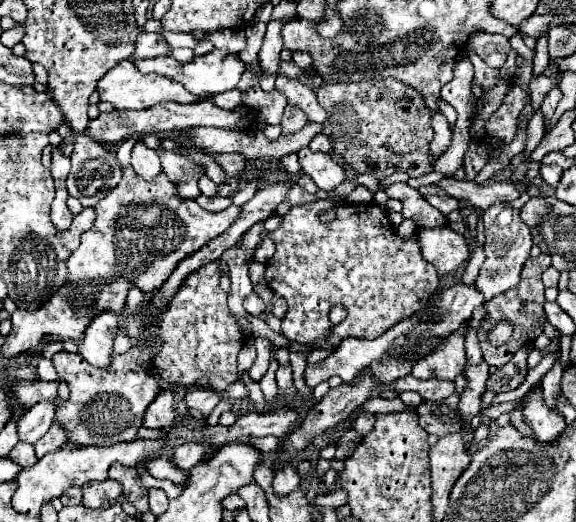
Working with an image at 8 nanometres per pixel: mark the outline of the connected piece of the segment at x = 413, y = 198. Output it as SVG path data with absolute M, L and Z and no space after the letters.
M399 182L399 184L391 184L385 194L389 198L397 198L403 202L403 216L405 218L413 218L417 226L423 226L423 228L441 228L445 226L445 216L433 208L431 204L427 204L427 200L423 200L423 196L407 186L405 182Z

